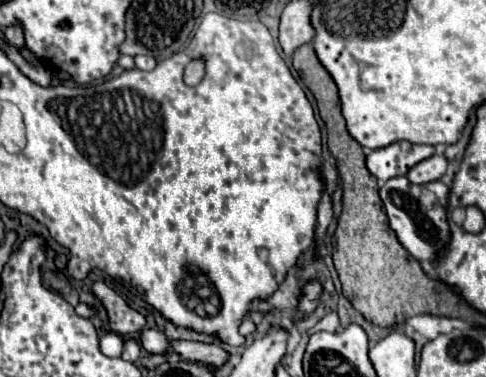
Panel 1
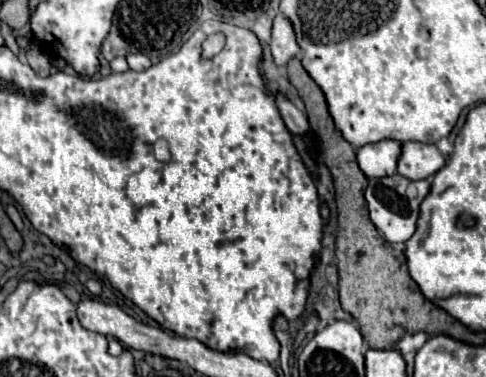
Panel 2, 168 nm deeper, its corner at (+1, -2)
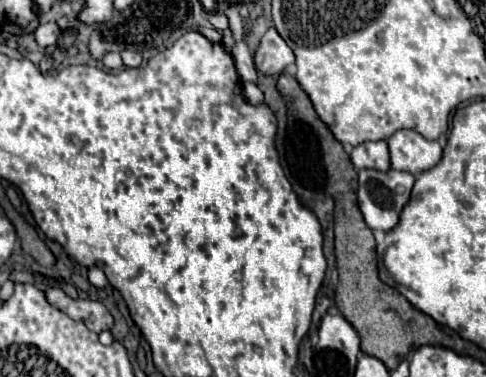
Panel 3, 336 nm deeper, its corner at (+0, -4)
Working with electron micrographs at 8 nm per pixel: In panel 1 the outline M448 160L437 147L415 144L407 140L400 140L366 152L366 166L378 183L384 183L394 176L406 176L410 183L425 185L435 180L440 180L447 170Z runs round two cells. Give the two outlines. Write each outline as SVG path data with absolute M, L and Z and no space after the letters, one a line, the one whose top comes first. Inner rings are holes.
M400 140L394 142L394 144L388 144L383 148L377 148L366 152L366 166L371 172L378 183L384 183L394 176L406 176L410 168L413 168L415 164L429 158L434 153L438 152L437 147L423 144L415 144L407 140Z
M436 152L425 160L421 160L410 168L406 178L410 183L425 185L435 180L440 180L447 170L448 160L441 152Z

